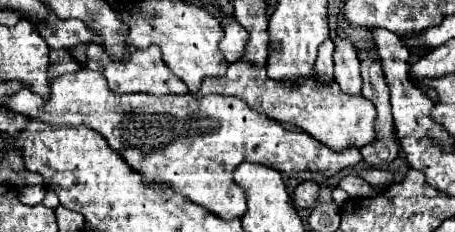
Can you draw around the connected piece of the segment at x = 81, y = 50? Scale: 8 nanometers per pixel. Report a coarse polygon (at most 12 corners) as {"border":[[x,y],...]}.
{"border":[[89,43],[71,47],[69,53],[79,67],[85,67]]}

